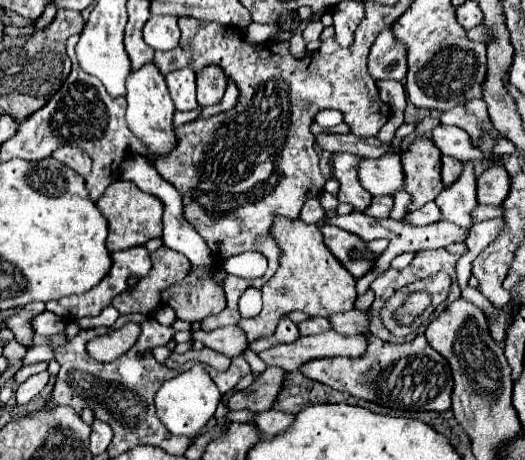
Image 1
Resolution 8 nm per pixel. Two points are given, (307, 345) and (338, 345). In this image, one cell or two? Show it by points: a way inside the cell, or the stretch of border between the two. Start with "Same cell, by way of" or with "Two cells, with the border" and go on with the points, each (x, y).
Same cell, by way of (321, 344)

